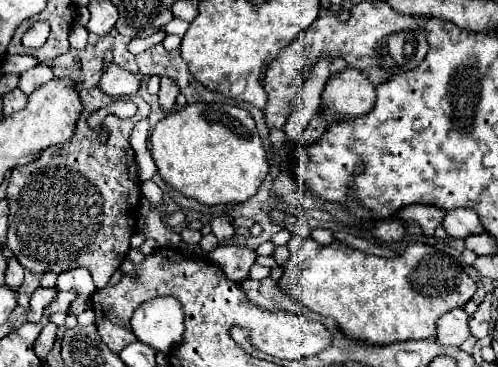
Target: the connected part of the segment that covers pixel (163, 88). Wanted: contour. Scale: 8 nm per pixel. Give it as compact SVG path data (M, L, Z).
M162 77L158 97L160 97L162 109L164 109L164 111L172 111L172 109L174 109L174 103L176 103L176 97L178 97L178 85L176 85L172 79Z

